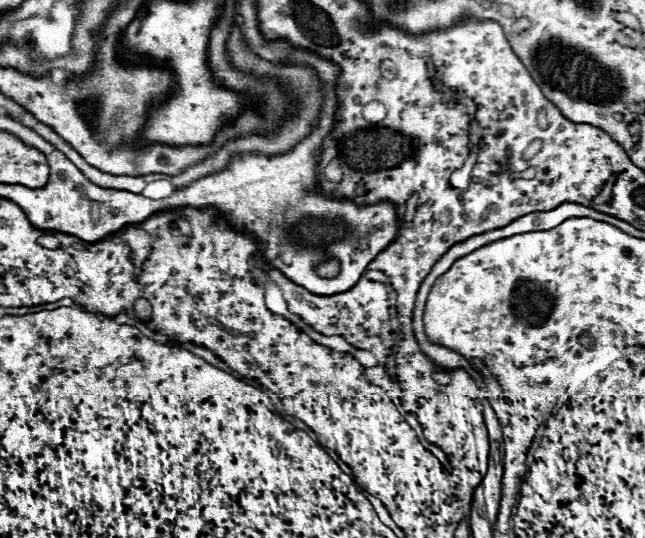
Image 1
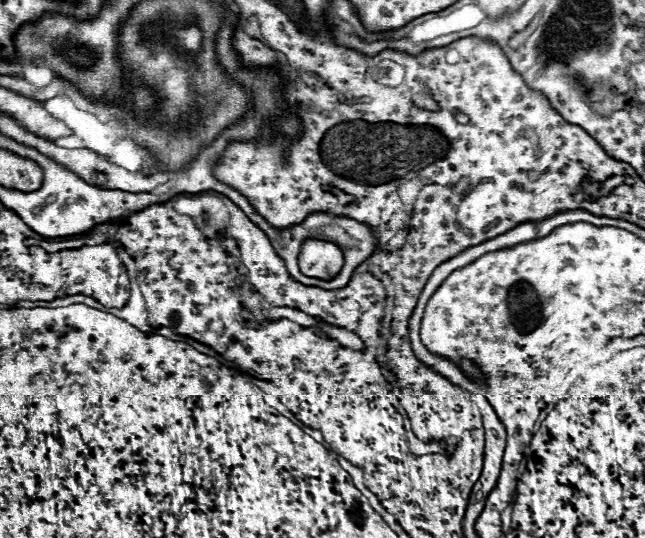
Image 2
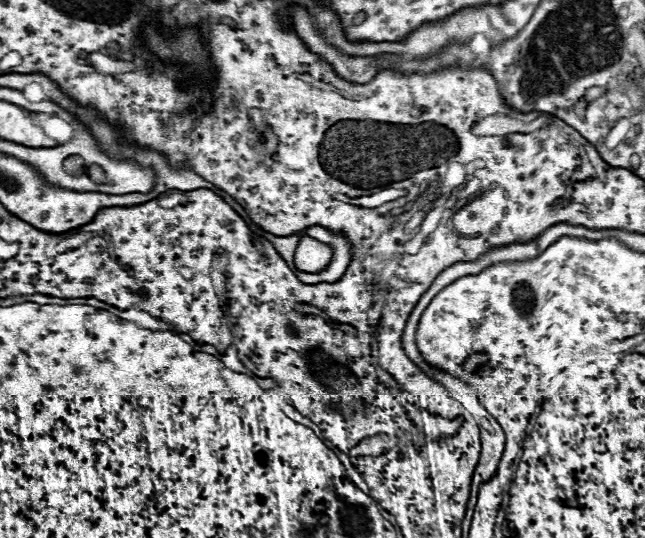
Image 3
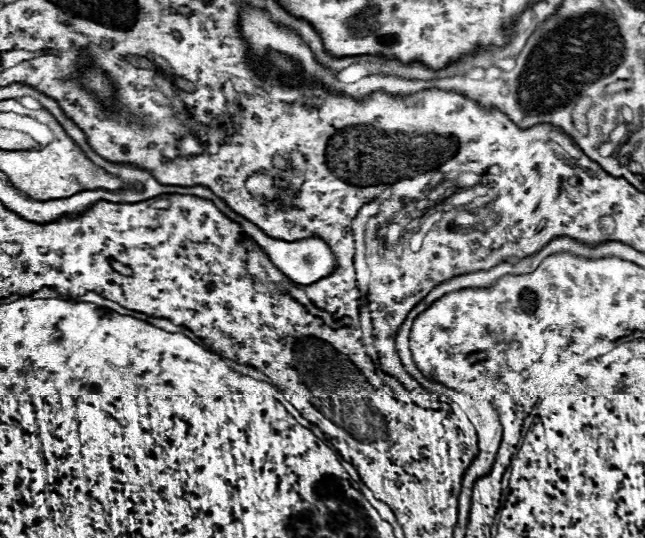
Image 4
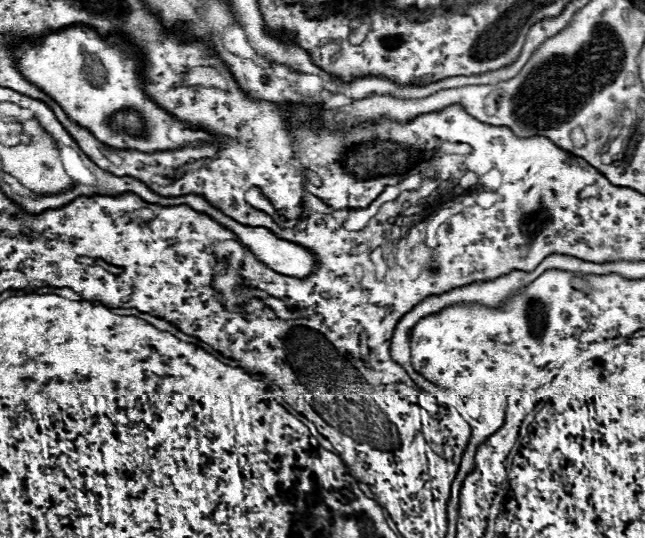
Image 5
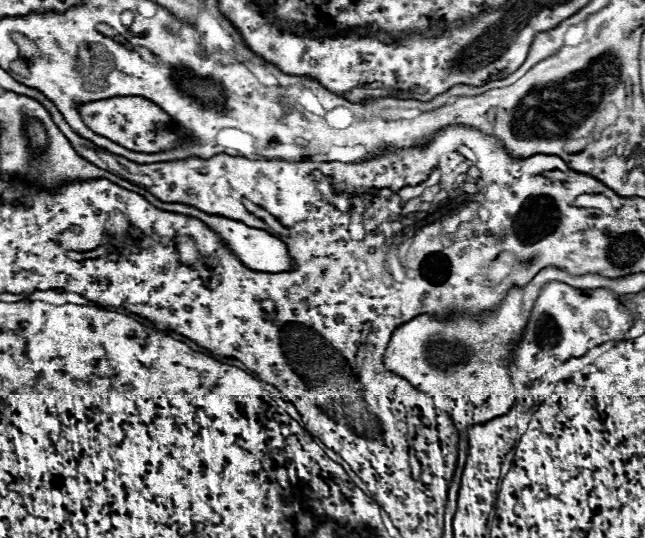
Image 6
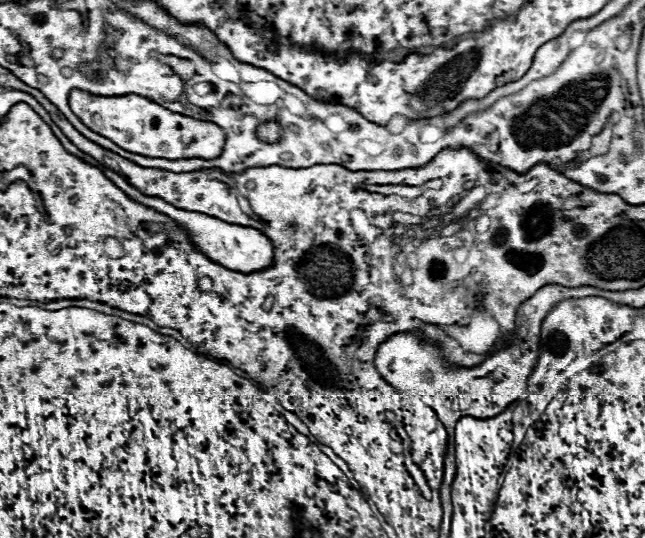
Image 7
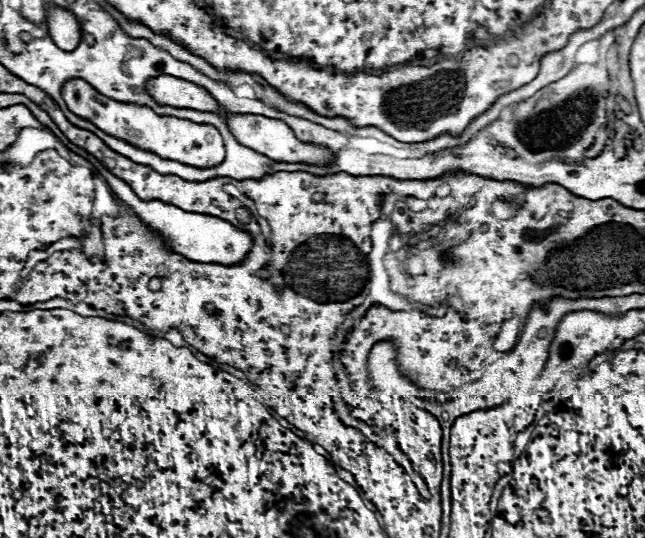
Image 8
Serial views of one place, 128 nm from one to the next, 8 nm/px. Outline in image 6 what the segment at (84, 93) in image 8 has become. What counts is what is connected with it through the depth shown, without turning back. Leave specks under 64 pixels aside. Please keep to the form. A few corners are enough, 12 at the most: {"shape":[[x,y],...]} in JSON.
{"shape":[[140,96],[82,104],[82,120],[128,150],[178,142],[172,118]]}

